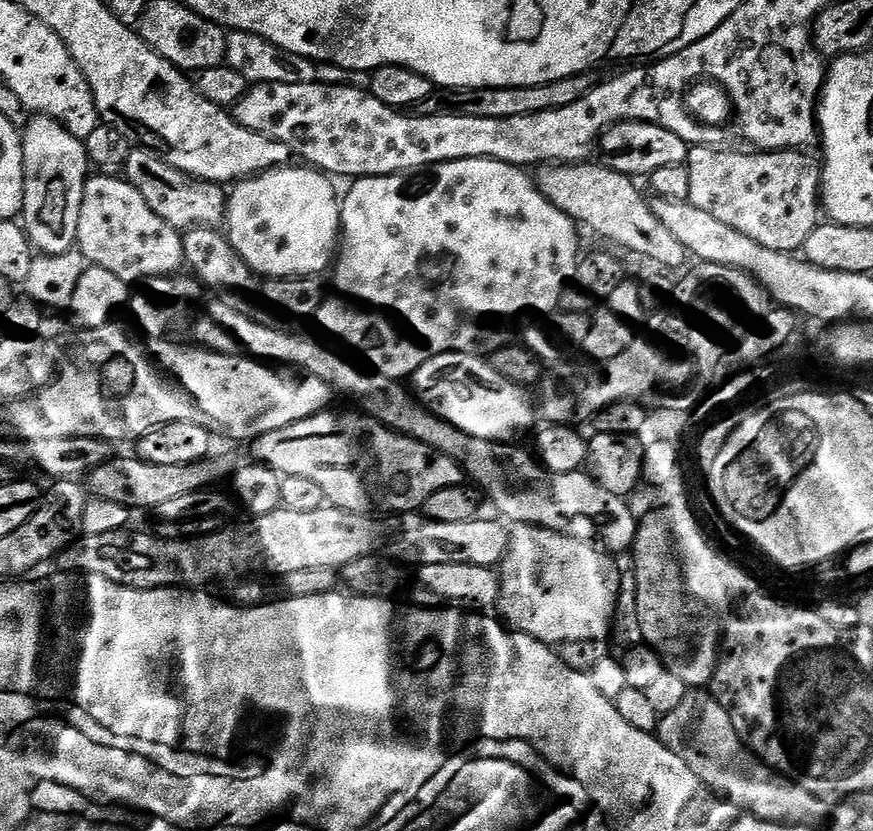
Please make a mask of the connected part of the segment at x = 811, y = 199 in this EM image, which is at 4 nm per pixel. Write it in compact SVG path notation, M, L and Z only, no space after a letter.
M697 144L688 150L690 194L688 203L714 214L742 230L754 242L770 246L770 250L799 253L806 238L822 220L822 172L810 157L800 150L744 150L720 152L719 147Z

